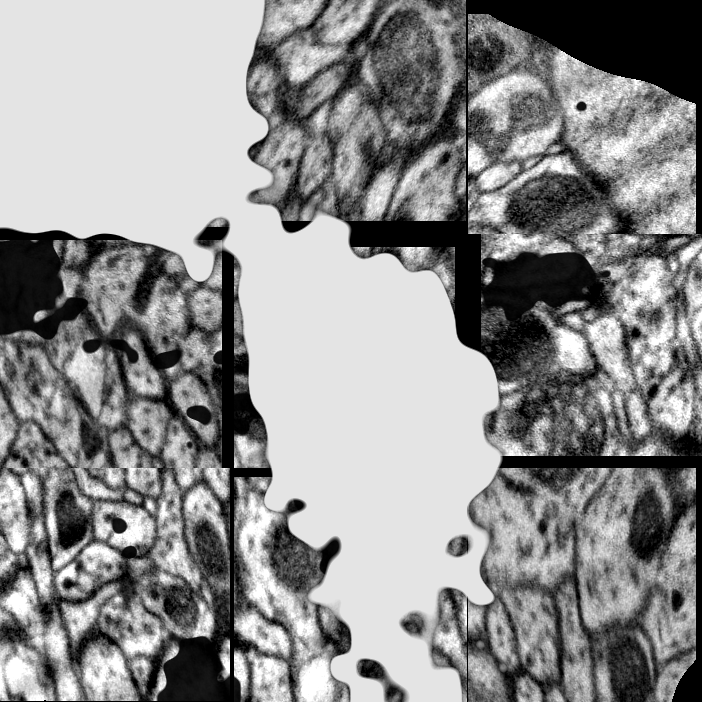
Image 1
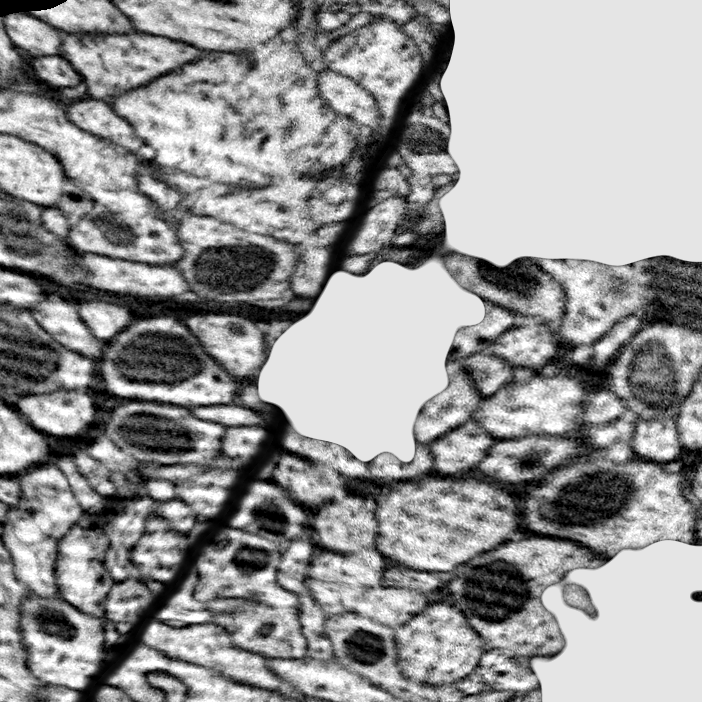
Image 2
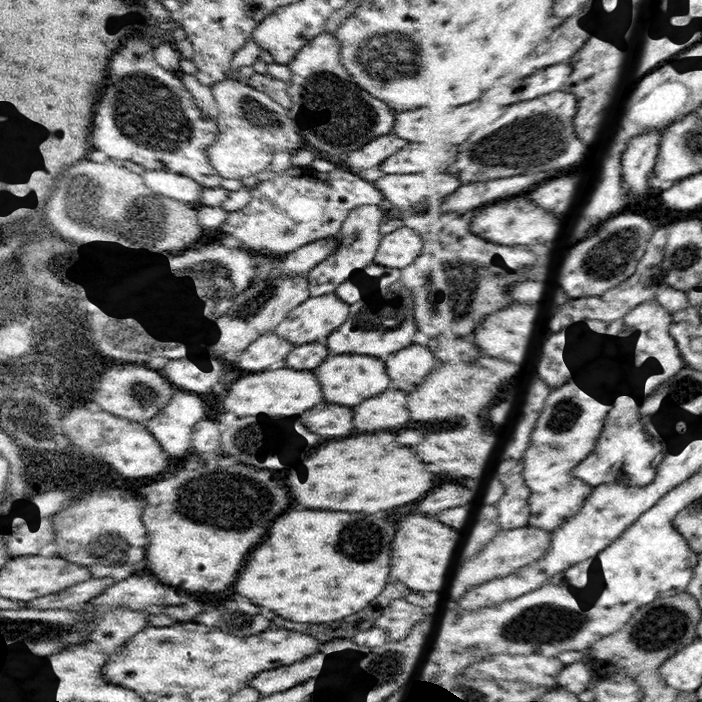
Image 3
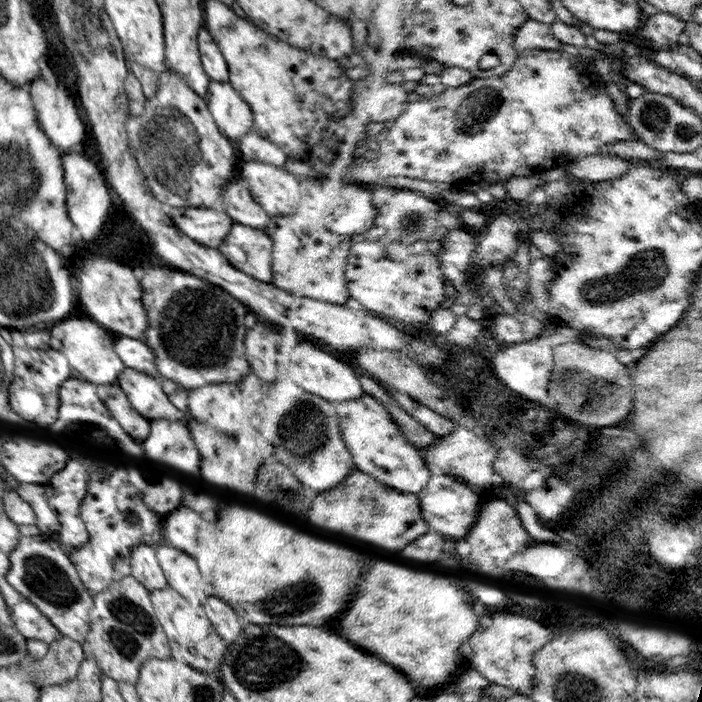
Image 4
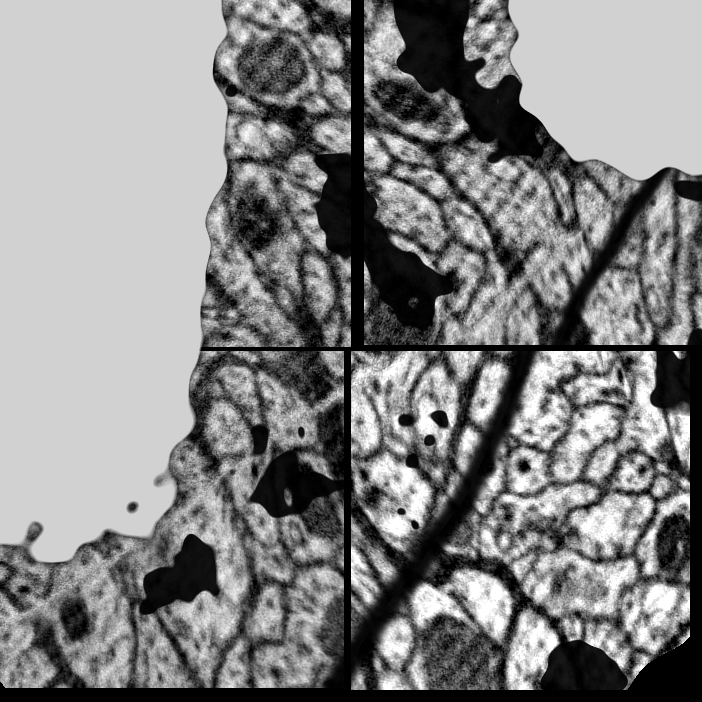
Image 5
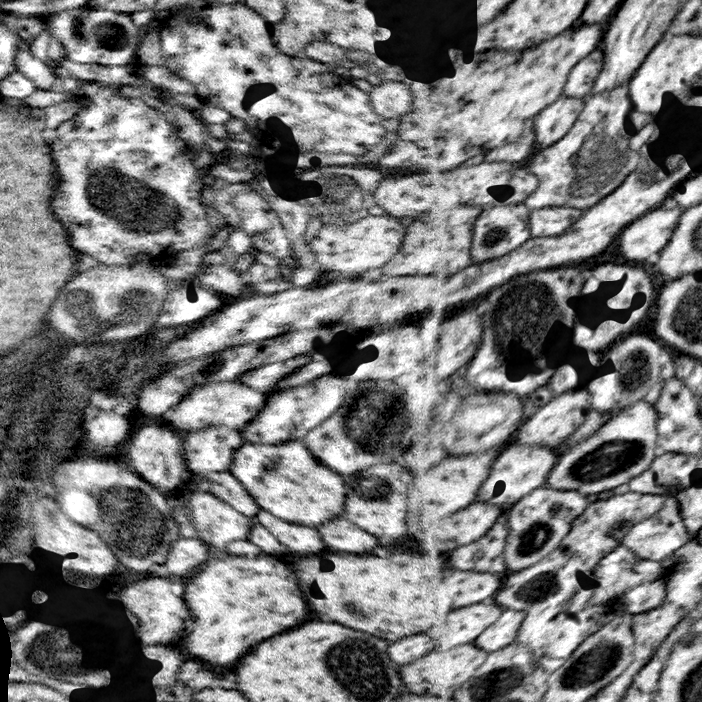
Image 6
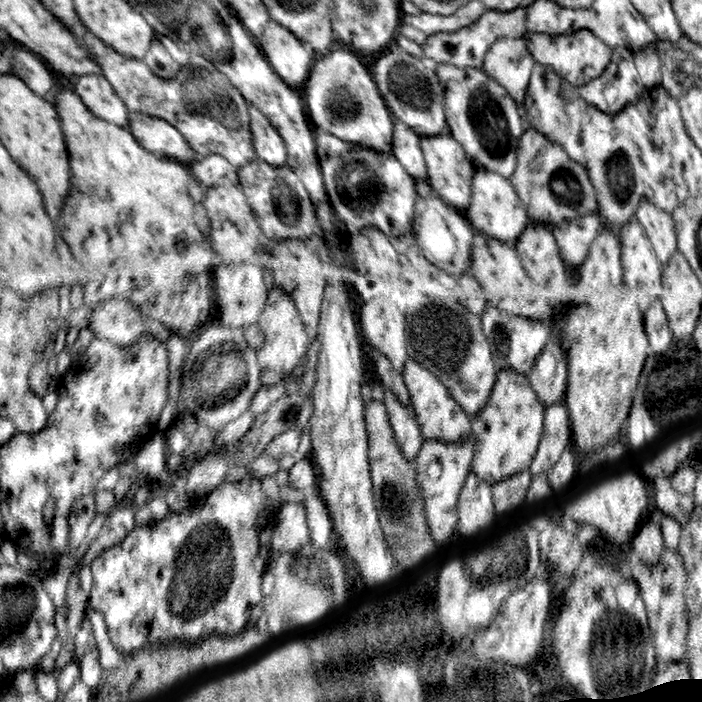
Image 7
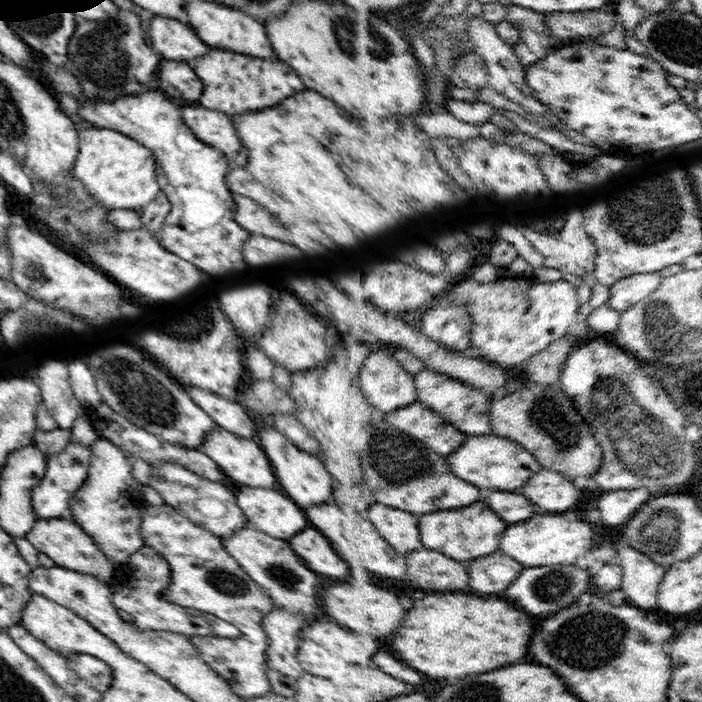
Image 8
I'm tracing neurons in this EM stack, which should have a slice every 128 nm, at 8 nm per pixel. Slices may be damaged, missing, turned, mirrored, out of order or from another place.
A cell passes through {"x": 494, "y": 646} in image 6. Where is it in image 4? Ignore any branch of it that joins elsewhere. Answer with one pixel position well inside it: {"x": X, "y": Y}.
{"x": 144, "y": 565}

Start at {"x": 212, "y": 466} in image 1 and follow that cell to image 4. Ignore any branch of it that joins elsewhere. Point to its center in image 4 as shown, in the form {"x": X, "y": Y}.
{"x": 136, "y": 355}

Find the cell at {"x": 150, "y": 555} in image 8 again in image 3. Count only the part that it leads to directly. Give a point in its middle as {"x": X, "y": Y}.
{"x": 622, "y": 458}

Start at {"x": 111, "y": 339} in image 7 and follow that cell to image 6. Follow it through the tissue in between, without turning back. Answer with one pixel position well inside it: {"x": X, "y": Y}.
{"x": 387, "y": 99}

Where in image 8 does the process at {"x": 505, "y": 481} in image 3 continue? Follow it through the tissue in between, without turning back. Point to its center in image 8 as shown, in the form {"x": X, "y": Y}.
{"x": 284, "y": 627}

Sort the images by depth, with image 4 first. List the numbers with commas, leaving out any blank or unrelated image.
4, 6, 7, 5, 2, 8, 3, 1

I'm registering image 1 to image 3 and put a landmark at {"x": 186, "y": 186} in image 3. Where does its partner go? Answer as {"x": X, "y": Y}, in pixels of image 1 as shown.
{"x": 488, "y": 187}

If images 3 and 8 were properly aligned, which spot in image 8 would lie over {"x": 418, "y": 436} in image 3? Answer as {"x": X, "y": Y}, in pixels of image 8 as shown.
{"x": 411, "y": 601}

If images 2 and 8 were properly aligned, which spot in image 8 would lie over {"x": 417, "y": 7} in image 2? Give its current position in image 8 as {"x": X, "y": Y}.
{"x": 555, "y": 122}

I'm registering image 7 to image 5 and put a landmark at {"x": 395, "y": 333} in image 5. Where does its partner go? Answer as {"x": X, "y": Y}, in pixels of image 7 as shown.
{"x": 433, "y": 331}

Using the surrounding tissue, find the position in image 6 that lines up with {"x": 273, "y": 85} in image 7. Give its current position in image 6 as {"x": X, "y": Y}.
{"x": 613, "y": 229}

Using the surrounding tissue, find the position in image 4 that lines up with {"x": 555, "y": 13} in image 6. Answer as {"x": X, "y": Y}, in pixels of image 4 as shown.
{"x": 256, "y": 11}

